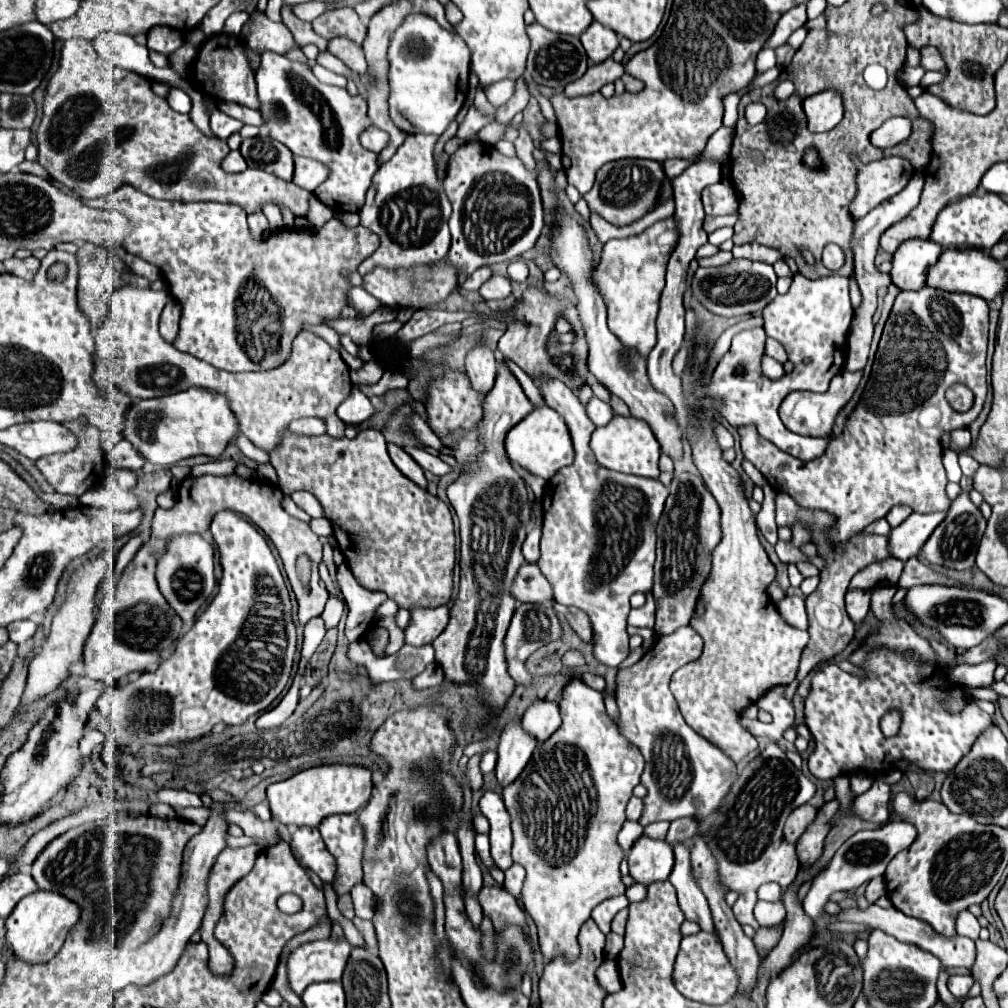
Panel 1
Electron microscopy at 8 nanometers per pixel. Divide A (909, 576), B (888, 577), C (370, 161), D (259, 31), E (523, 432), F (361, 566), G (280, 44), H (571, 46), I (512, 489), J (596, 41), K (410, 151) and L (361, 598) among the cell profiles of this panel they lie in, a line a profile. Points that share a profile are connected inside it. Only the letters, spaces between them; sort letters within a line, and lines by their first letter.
A
B
C
D G
E
F
H
I
J
K
L

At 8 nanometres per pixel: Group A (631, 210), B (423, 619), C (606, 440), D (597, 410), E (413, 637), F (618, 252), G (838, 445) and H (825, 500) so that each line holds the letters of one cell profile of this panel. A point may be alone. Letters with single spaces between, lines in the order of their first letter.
A
B E
C
D
F
G H

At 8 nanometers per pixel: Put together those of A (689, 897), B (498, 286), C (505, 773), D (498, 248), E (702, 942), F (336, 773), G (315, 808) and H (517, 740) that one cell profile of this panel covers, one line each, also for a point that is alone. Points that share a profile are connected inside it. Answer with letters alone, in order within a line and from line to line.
A
B
C H
D
E
F G

